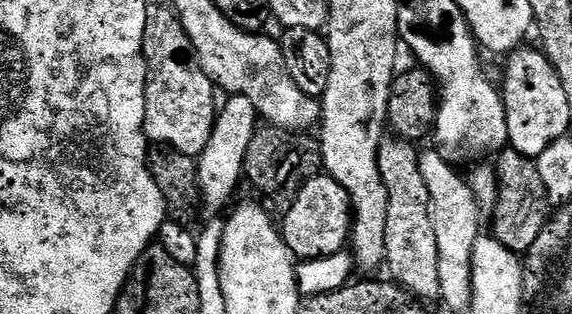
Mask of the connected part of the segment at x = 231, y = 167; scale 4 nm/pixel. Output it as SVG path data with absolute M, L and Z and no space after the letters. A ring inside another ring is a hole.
M228 95L226 99L218 109L209 142L197 157L197 188L203 191L203 200L211 208L223 203L238 186L239 180L241 184L244 179L245 150L249 142L253 142L253 134L257 131L257 113L253 104L244 96Z

